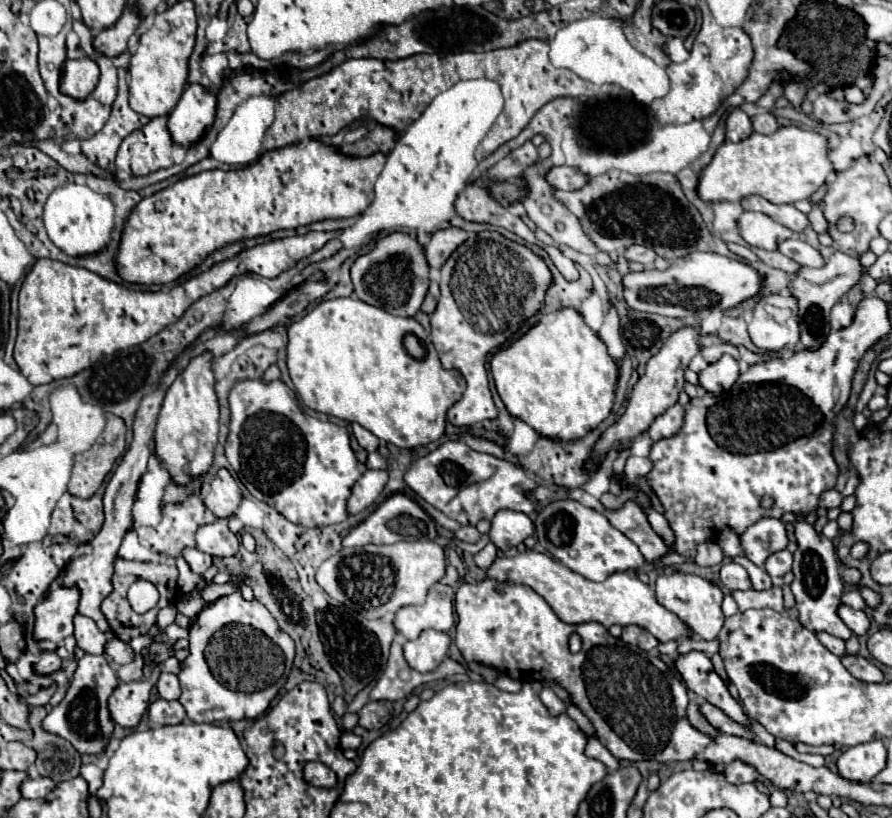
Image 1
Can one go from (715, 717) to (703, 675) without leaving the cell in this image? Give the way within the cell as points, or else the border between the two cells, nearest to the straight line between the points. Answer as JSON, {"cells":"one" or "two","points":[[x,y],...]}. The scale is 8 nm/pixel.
{"cells":"two","points":[[700,698],[706,699],[714,707],[721,709],[730,719],[733,719],[740,725],[751,728]]}

